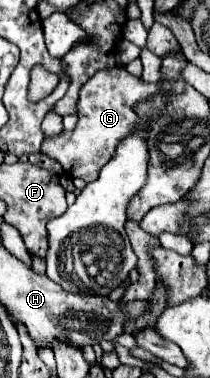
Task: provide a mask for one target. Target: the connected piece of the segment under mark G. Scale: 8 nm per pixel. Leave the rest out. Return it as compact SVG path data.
M125 67L97 71L81 87L77 127L73 131L63 131L55 139L45 139L41 151L59 161L71 177L79 177L85 183L91 183L99 175L101 167L111 159L115 145L131 131L131 125L135 125L135 101L147 97L147 93L155 93L155 89L159 89L159 83L143 83Z

